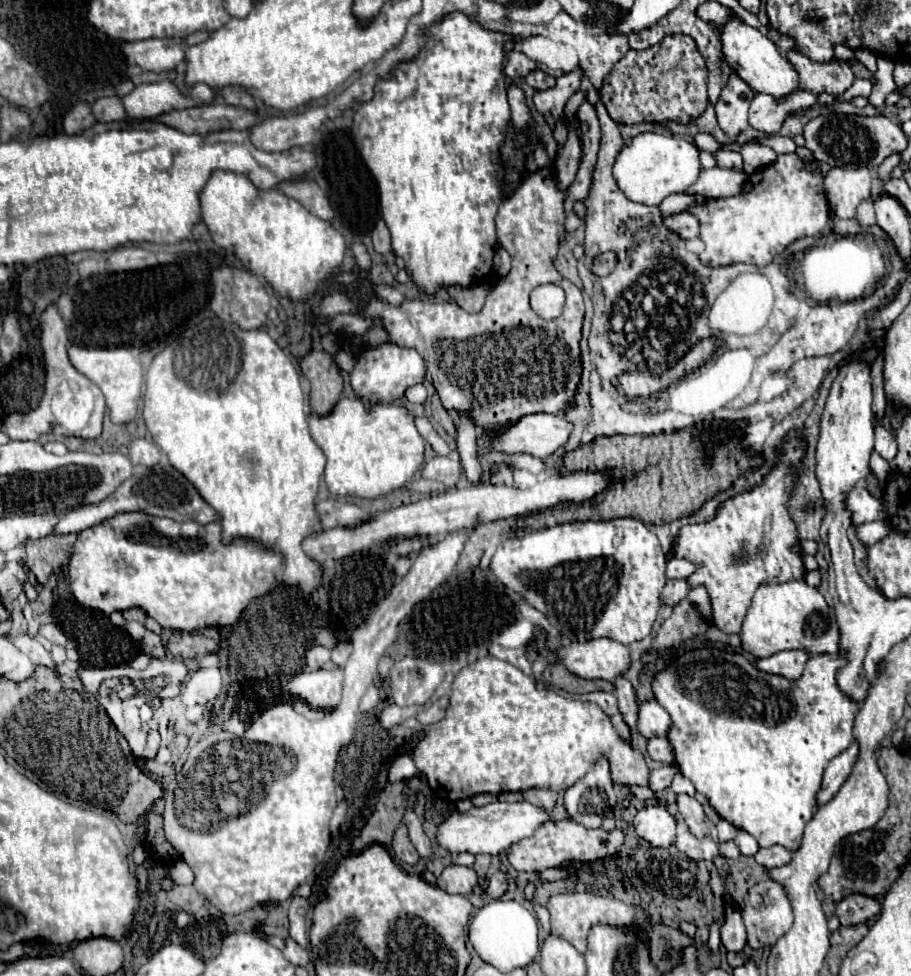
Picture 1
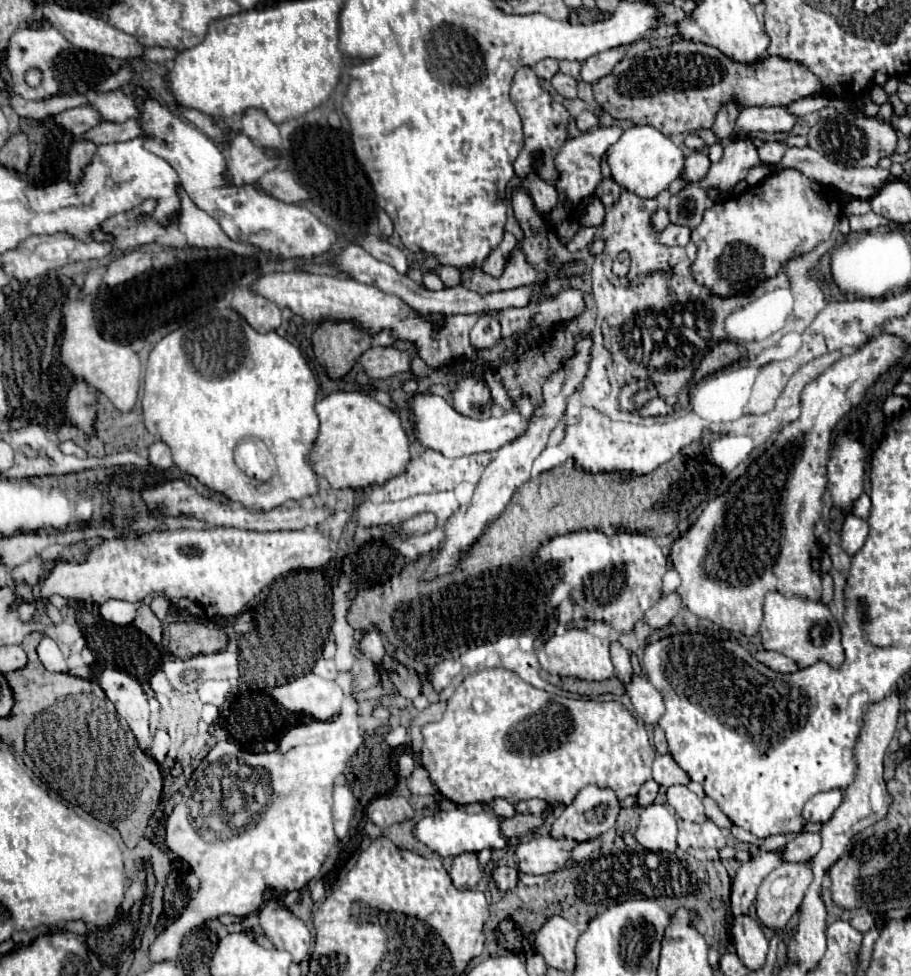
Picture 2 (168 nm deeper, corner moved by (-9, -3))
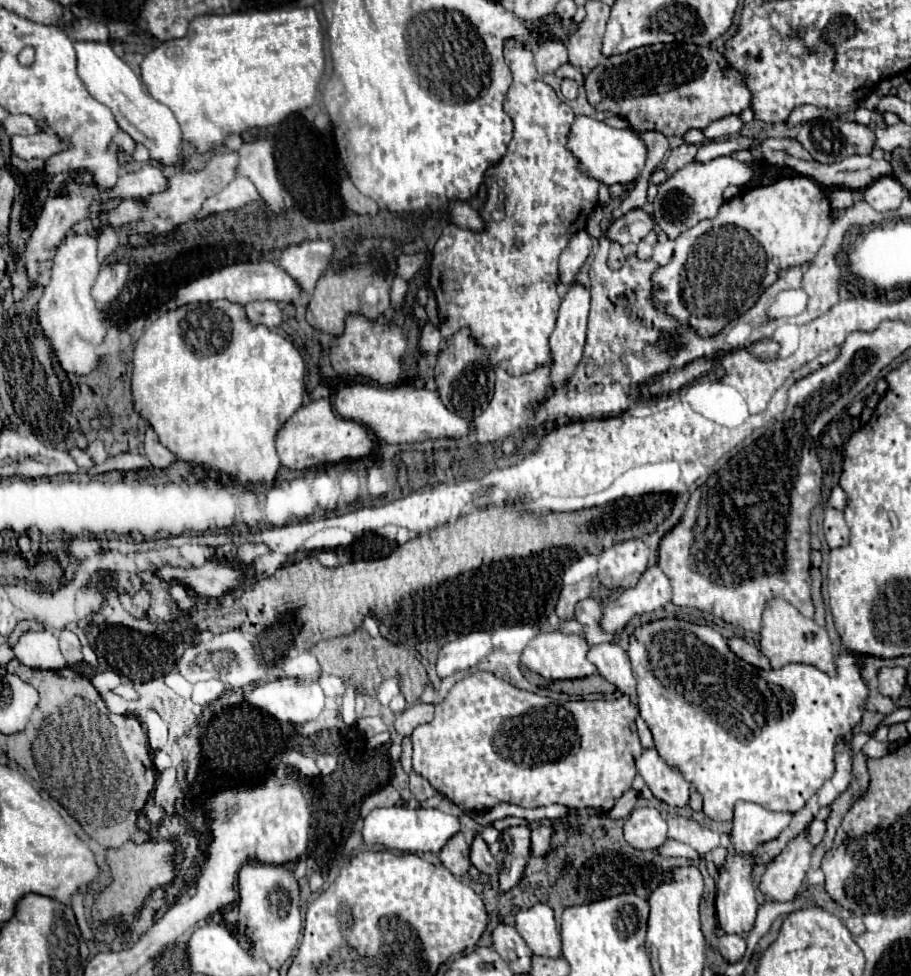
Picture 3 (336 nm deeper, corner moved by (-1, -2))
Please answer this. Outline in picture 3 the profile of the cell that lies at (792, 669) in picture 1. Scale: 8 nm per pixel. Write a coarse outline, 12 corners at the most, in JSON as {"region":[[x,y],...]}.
{"region":[[731,638],[731,648],[745,662],[769,670],[767,658],[757,646]]}

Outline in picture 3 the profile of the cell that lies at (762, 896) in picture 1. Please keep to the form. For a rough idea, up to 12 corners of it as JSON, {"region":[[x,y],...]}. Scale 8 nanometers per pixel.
{"region":[[797,836],[767,866],[759,892],[775,902],[795,898],[813,846]]}

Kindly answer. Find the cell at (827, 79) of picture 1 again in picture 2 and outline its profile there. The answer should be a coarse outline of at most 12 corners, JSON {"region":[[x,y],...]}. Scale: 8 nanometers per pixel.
{"region":[[675,41],[593,83],[615,119],[709,129],[725,101],[821,93],[805,67]]}

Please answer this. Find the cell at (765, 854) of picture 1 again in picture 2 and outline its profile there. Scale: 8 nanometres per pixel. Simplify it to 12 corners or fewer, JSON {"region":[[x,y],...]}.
{"region":[[801,833],[783,847],[785,861],[805,861],[821,849],[819,833]]}

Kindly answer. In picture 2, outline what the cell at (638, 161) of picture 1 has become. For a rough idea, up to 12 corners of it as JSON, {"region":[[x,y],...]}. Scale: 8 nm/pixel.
{"region":[[649,125],[625,129],[605,155],[613,181],[655,197],[685,161]]}

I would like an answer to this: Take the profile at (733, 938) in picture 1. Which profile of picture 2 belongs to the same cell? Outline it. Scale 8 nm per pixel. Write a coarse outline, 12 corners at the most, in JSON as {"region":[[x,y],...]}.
{"region":[[755,849],[731,883],[731,913],[747,913],[781,849]]}

